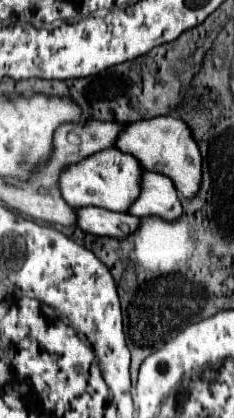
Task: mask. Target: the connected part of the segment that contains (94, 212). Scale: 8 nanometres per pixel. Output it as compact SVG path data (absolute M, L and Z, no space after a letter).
M96 206L74 208L74 212L76 212L76 226L90 234L126 238L130 232L134 232L134 228L138 228L138 218L126 212L112 212Z

